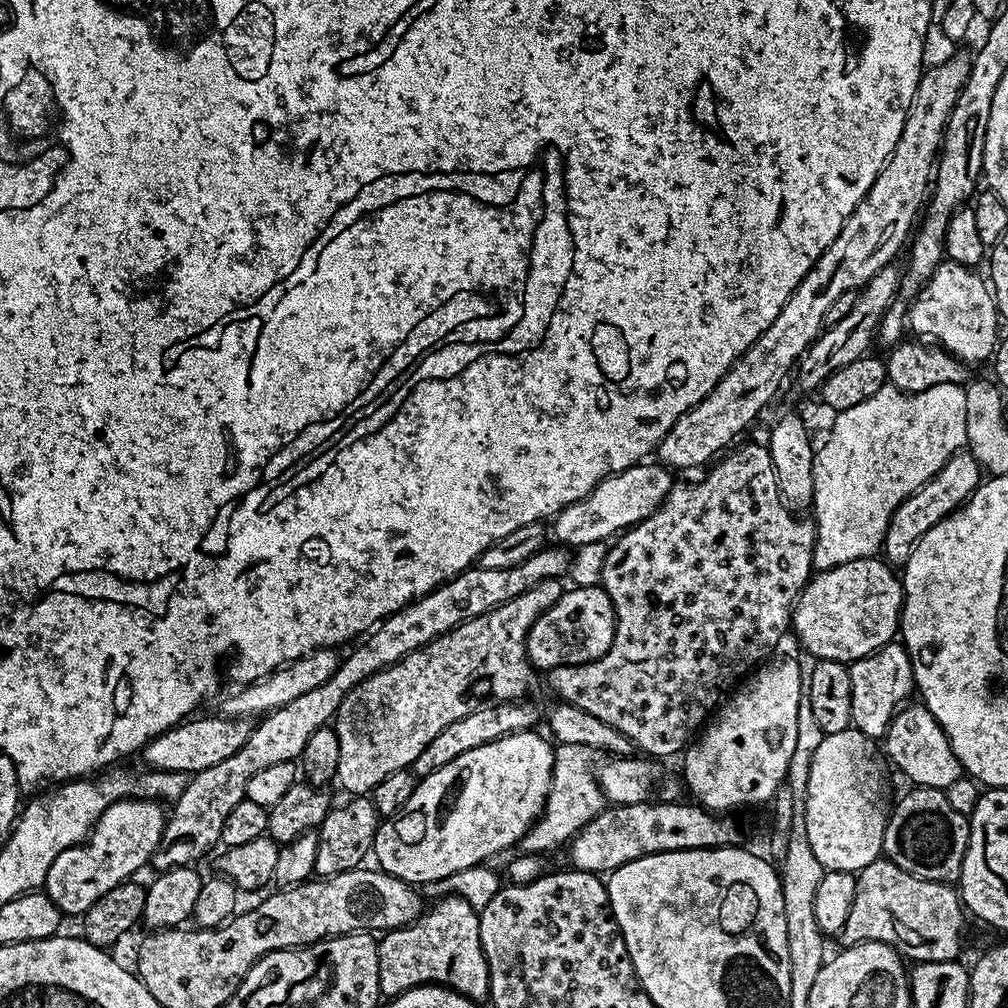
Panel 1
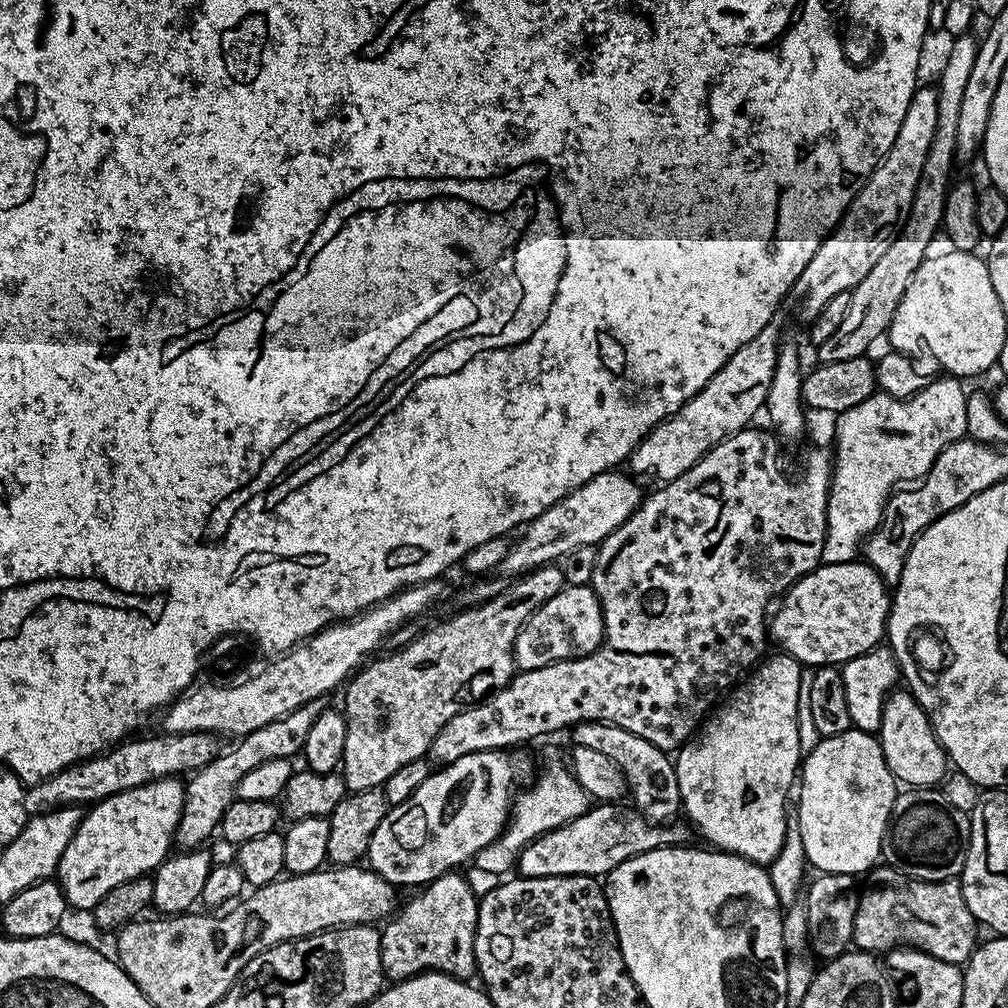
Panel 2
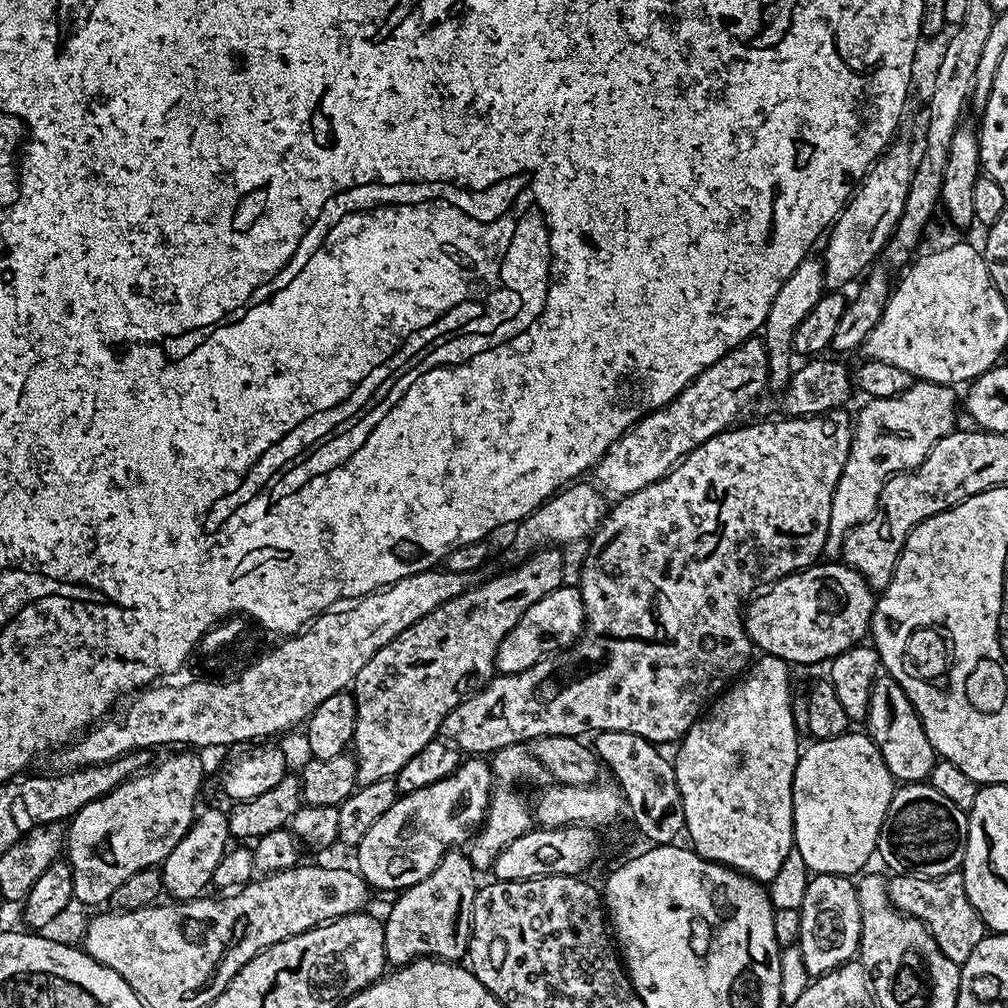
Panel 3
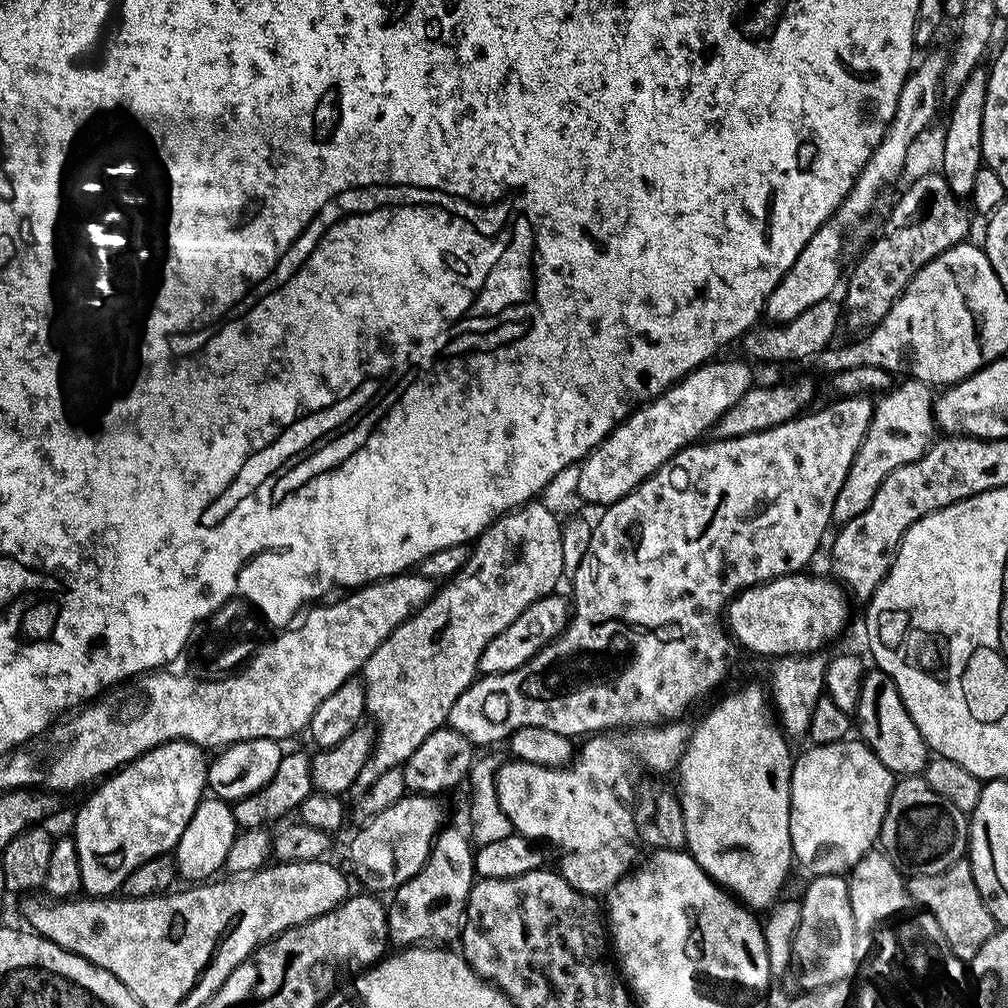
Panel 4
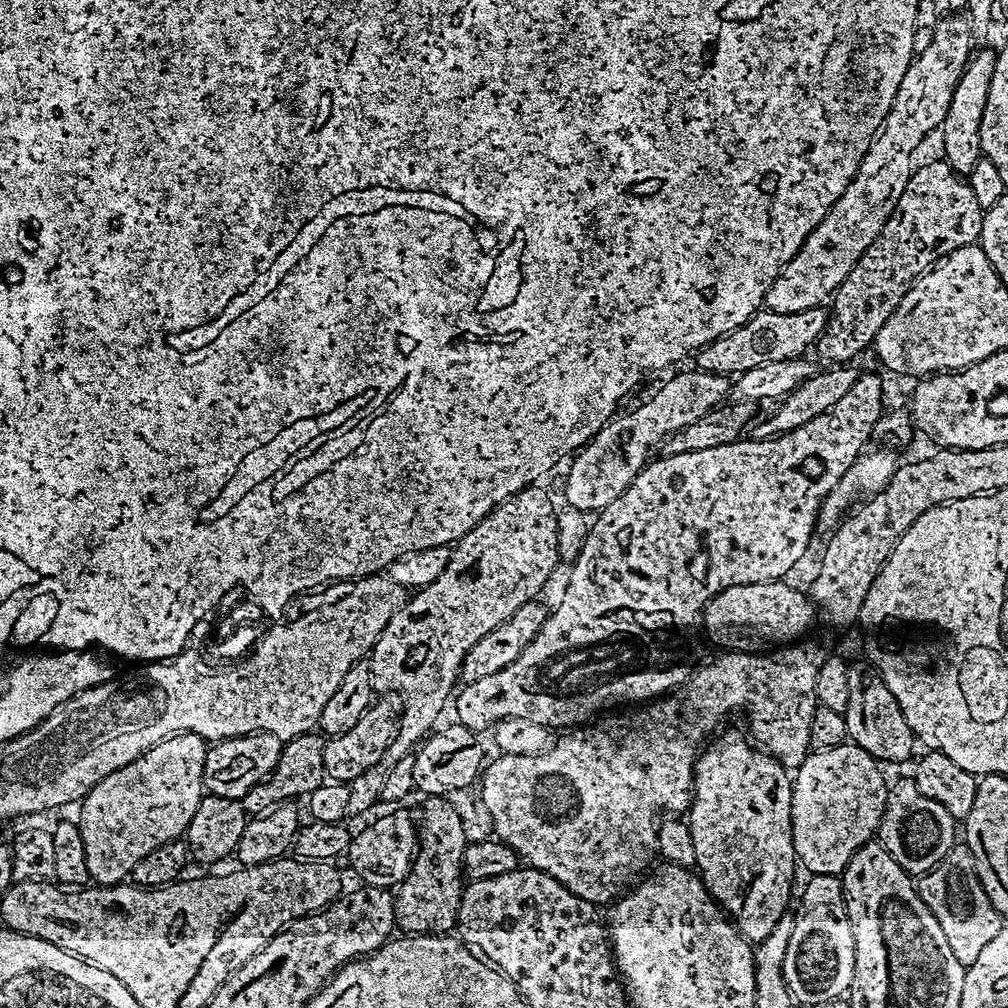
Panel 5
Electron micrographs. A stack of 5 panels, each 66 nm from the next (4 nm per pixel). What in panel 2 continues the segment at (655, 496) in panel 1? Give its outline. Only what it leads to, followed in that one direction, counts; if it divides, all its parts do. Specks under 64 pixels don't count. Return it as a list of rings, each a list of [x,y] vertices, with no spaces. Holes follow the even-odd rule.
[[[620,470],[598,474],[590,482],[578,486],[578,490],[566,494],[566,498],[554,502],[554,506],[538,514],[538,518],[528,521],[519,533],[521,536],[517,544],[513,543],[509,547],[506,558],[500,563],[499,575],[518,578],[545,564],[560,562],[567,552],[600,545],[610,533],[618,530],[618,526],[622,526],[622,522],[626,522],[626,518],[634,514],[641,502],[642,491],[635,484],[637,481],[628,476],[623,476]]]

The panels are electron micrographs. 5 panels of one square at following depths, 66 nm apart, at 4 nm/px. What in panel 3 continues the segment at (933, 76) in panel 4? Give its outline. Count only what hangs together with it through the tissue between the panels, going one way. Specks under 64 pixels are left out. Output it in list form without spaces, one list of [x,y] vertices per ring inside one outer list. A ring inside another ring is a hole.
[[[809,258],[803,260],[796,267],[794,274],[790,274],[790,278],[786,278],[782,290],[778,290],[778,298],[774,298],[774,302],[770,306],[770,314],[762,329],[762,339],[764,345],[768,347],[768,388],[776,391],[776,394],[783,393],[794,371],[792,343],[796,337],[798,326],[802,322],[802,318],[806,318],[806,314],[810,314],[810,310],[814,310],[814,306],[820,301],[825,291],[824,265],[819,259]]]

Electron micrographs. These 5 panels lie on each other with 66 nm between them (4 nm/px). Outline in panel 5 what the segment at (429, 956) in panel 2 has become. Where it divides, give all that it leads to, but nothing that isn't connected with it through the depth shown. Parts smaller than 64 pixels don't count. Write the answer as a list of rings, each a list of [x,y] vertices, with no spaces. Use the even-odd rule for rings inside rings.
[[[429,796],[418,820],[418,847],[412,869],[394,892],[396,926],[404,934],[448,934],[456,928],[460,895],[464,893],[464,851],[470,835],[451,799]]]

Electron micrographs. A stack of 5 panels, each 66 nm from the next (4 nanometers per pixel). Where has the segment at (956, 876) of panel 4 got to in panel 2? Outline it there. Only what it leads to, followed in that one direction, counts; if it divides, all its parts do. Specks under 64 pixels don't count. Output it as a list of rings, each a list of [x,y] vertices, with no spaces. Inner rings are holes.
[[[891,866],[883,867],[877,867],[871,873],[872,889],[860,897],[852,944],[861,952],[873,954],[897,946],[907,946],[930,954],[942,962],[967,965],[978,947],[978,922],[974,914],[970,914],[970,906],[966,906],[959,879],[915,880],[913,876],[898,872]]]

